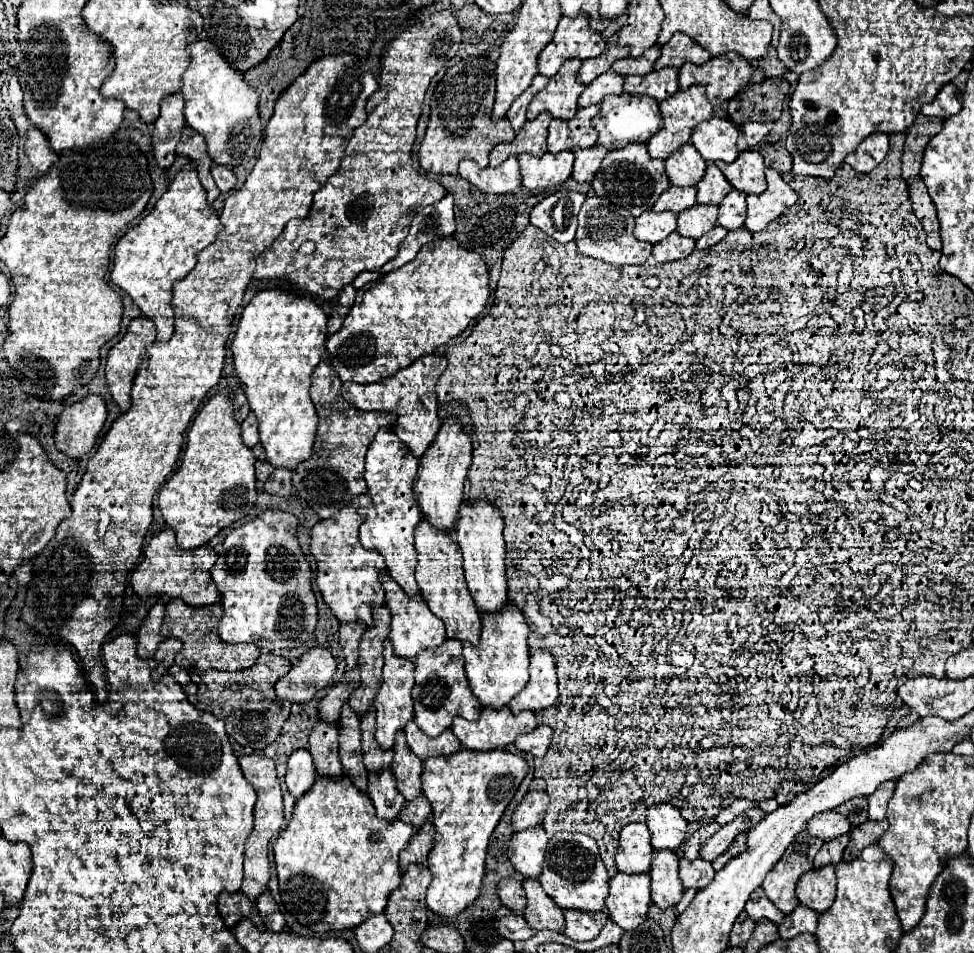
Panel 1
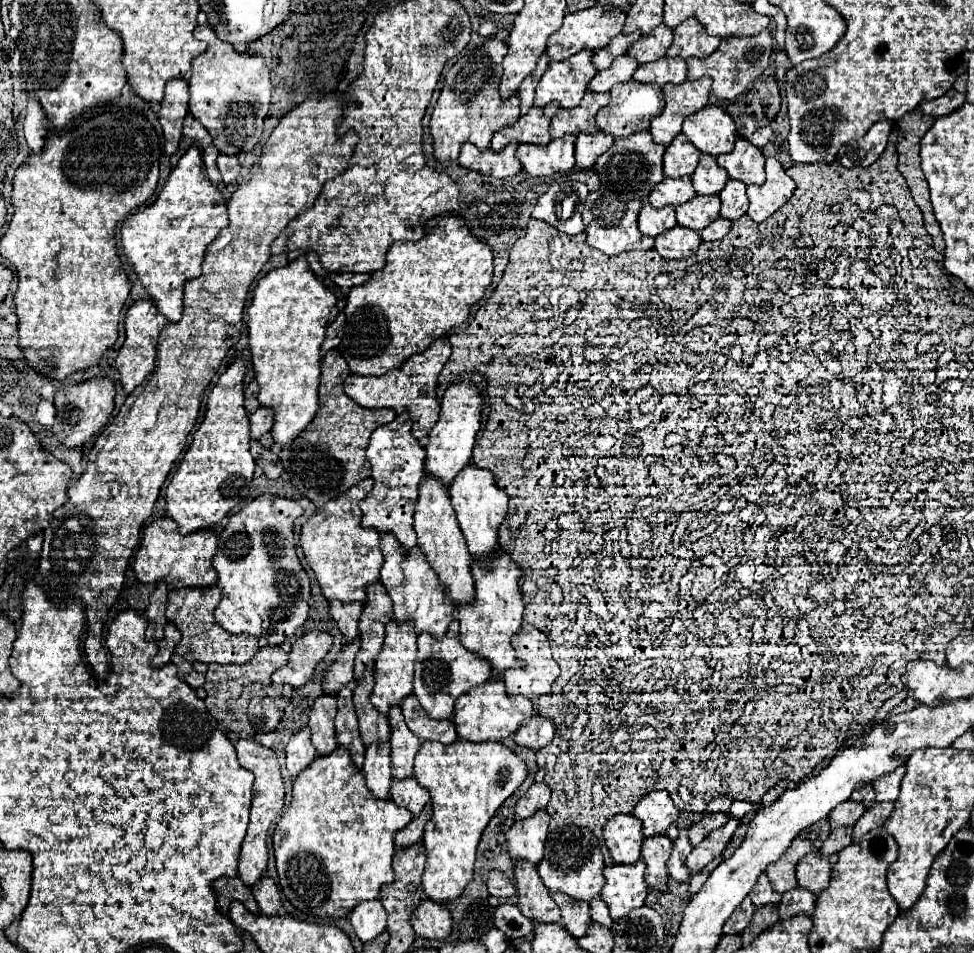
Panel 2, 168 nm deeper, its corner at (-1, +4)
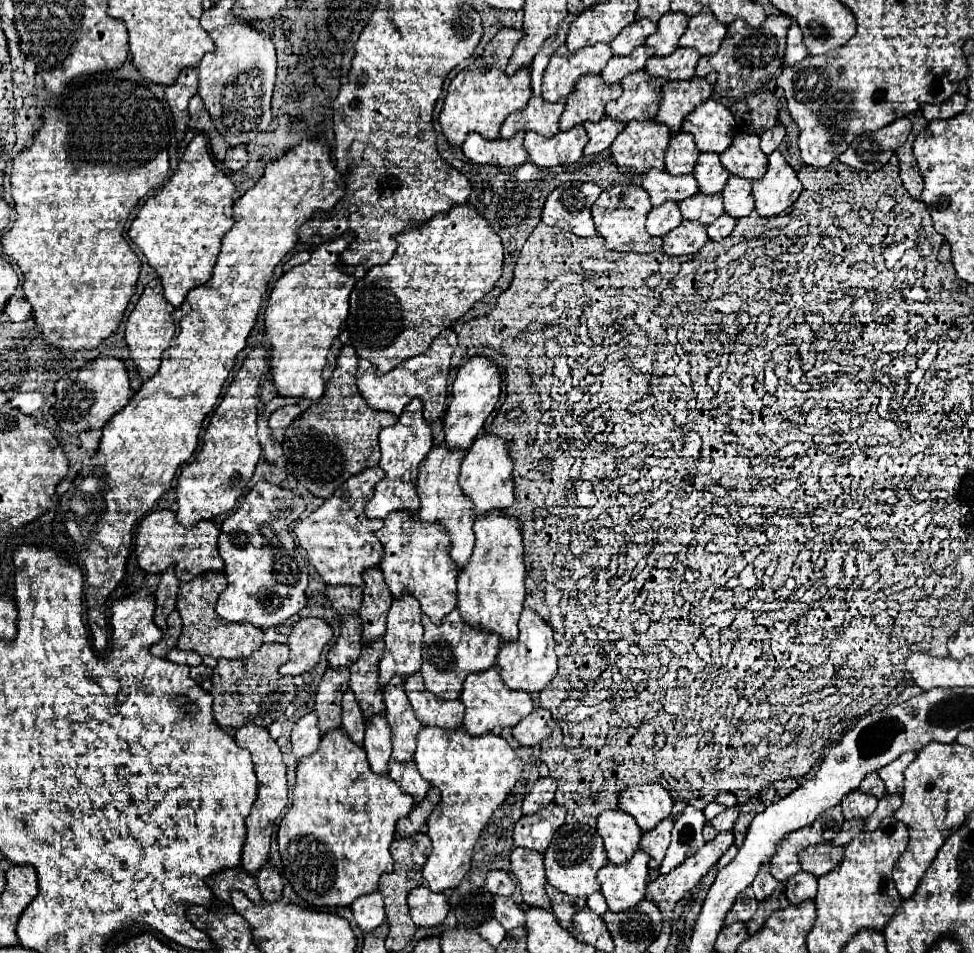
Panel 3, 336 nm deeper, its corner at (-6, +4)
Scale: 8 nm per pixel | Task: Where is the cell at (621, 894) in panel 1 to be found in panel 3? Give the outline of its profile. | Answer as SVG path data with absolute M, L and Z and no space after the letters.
M638 850L624 864L608 864L598 872L600 892L608 902L608 910L622 912L644 900L648 860L648 854L644 850Z

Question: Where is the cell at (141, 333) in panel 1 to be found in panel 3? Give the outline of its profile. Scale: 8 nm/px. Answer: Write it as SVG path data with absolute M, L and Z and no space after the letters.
M154 278L152 282L148 282L148 286L142 292L138 304L134 306L134 310L130 312L130 316L126 320L126 342L130 346L130 356L136 364L138 374L144 380L152 378L158 372L162 352L170 346L172 336L174 336L174 320L172 320L172 314L170 314L170 306L164 300L160 278Z

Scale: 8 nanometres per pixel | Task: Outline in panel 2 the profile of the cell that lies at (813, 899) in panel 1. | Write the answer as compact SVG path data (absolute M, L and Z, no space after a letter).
M819 854L805 856L797 864L799 886L813 892L813 894L821 894L821 890L825 890L829 886L829 880L831 880L833 862L829 862L829 860L837 860L837 856L835 854L829 858L821 858Z

